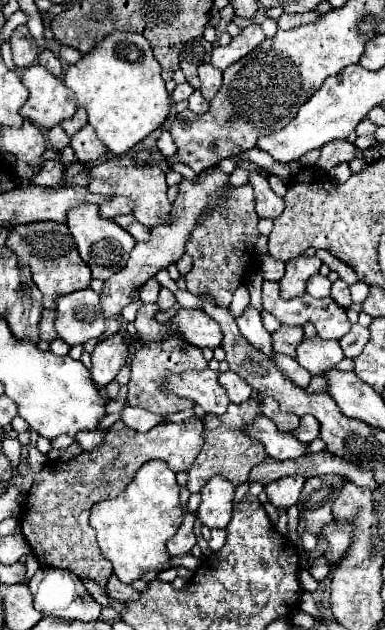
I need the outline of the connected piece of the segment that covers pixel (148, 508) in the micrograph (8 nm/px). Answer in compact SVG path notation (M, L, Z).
M147 461L135 473L127 489L109 501L99 501L91 509L91 527L97 531L97 543L101 553L113 563L113 573L123 583L133 583L147 571L165 571L171 555L165 543L177 533L183 521L183 509L179 505L179 485L175 471L163 461Z

